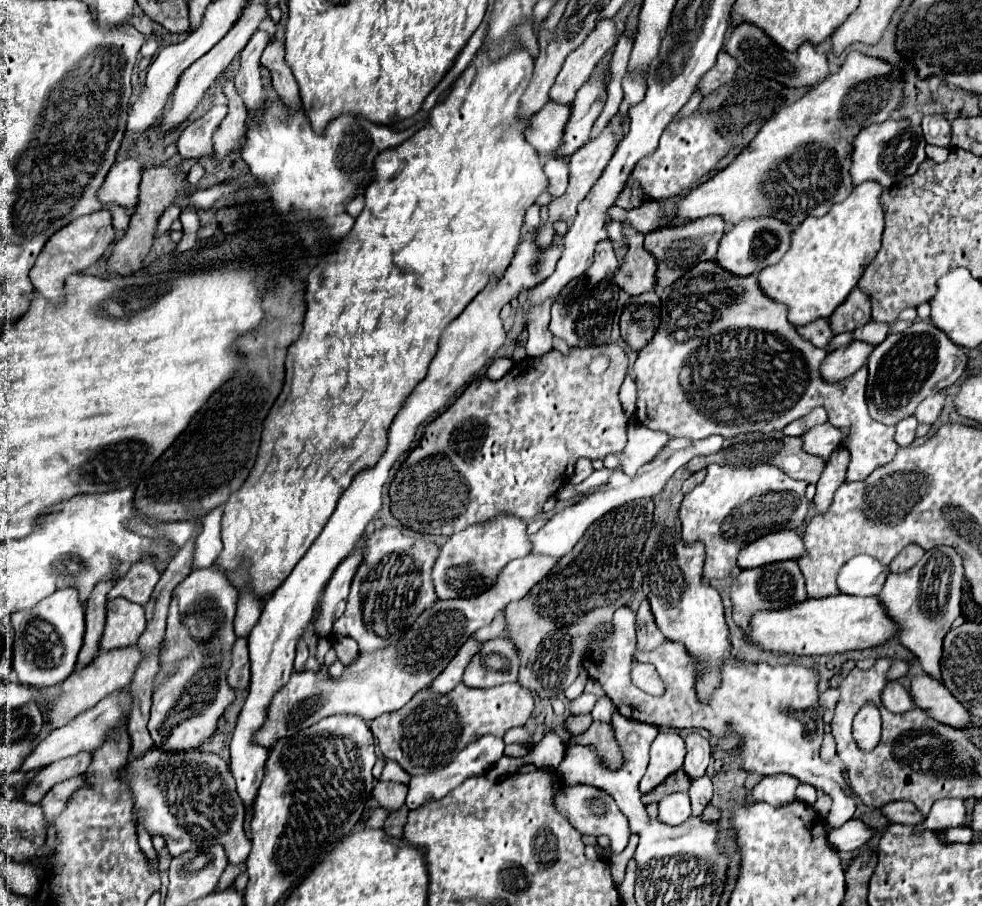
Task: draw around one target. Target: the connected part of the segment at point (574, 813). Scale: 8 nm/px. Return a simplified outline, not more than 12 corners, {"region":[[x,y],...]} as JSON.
{"region":[[588,785],[566,787],[556,809],[582,835],[608,835],[612,855],[630,827],[614,799]]}

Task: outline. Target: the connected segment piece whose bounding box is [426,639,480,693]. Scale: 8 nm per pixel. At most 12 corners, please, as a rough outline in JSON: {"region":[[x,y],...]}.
{"region":[[480,643],[460,647],[456,657],[426,689],[448,693],[460,683]]}

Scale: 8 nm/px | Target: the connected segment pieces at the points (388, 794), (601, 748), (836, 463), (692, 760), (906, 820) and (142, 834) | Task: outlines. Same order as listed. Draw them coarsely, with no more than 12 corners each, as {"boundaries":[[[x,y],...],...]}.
{"boundaries":[[[378,781],[372,797],[396,811],[404,805],[408,787]],[[594,721],[576,735],[580,743],[596,745],[604,765],[622,763],[612,727]],[[838,447],[830,455],[816,489],[818,511],[832,503],[846,481],[850,453]],[[688,733],[684,771],[690,779],[704,775],[710,761],[710,743]],[[892,801],[882,807],[890,823],[918,825],[922,813],[910,801]],[[138,829],[138,841],[148,861],[158,861],[152,837],[146,829]]]}

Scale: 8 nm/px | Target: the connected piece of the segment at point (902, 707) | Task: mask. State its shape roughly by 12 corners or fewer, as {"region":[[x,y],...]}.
{"region":[[890,681],[882,703],[890,713],[916,707],[908,687]]}

